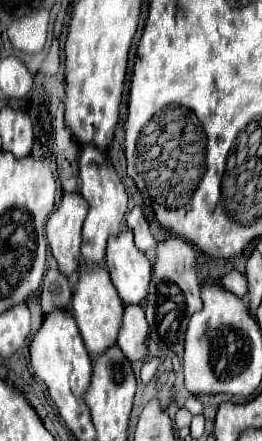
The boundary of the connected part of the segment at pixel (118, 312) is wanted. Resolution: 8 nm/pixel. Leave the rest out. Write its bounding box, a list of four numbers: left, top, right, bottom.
[71,266,123,358]

